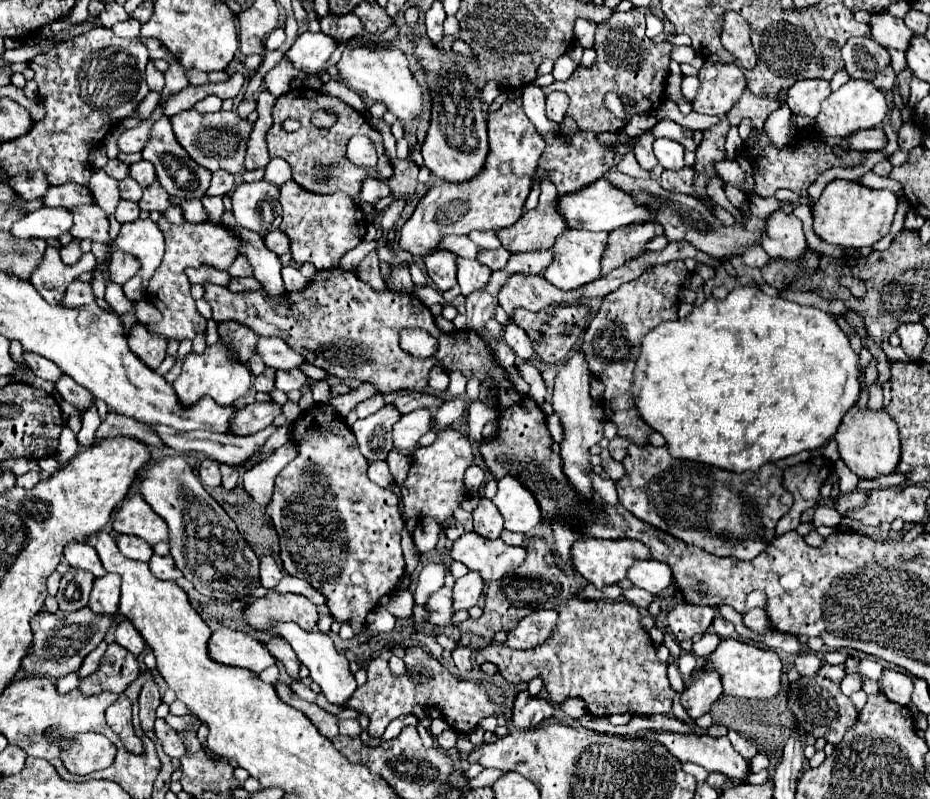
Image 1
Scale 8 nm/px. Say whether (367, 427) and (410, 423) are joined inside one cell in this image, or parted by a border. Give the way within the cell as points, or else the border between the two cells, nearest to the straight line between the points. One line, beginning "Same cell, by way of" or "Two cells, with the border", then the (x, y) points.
Two cells, with the border (394, 447), (393, 436), (391, 431), (393, 430), (394, 424), (396, 424), (396, 422), (398, 422), (398, 420), (402, 418), (403, 415)

